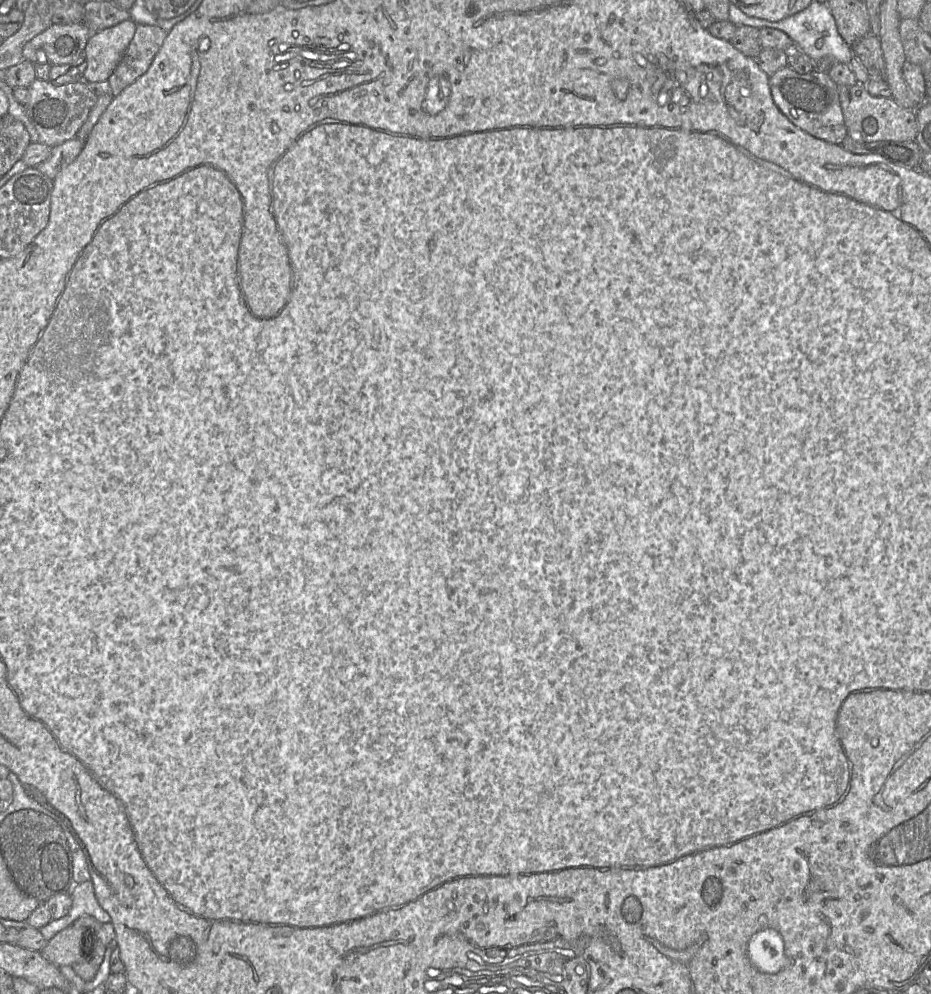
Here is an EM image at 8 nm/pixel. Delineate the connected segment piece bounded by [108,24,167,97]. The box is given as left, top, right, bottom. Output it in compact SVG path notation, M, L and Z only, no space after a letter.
M136 24L131 42L108 79L114 97L147 72L166 36L158 26Z

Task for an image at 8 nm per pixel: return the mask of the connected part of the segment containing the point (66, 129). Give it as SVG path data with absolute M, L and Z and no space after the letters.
M35 79L28 87L29 99L24 104L26 114L35 126L39 142L53 148L76 137L89 113L98 101L98 97L89 89L88 82L76 81L55 85L50 80Z

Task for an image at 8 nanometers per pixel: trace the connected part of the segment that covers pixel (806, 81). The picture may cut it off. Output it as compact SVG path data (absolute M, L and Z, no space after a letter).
M789 65L769 77L772 99L779 110L797 127L826 142L840 145L847 136L838 85L828 72L812 70L801 74Z

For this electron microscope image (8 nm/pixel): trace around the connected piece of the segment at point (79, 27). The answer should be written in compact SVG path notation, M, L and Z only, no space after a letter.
M84 22L52 24L27 42L23 59L33 64L65 65L84 57L91 33Z

